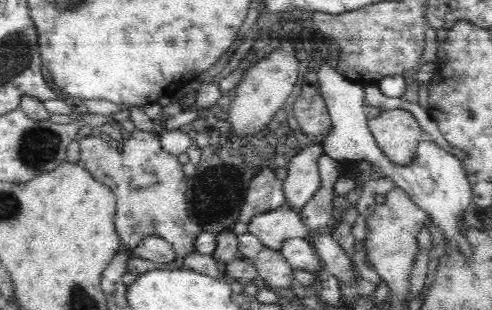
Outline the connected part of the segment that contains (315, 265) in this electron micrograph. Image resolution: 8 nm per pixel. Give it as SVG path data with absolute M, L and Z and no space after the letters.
M303 237L285 239L279 250L294 271L299 269L312 273L319 271L319 255L307 239Z

